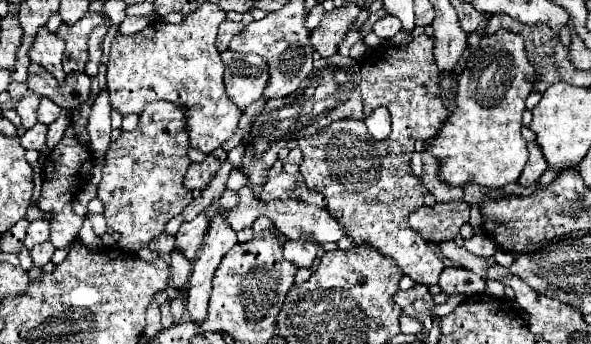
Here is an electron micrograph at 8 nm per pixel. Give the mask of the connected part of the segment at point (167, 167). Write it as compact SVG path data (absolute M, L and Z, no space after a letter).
M150 102L150 104L144 108L142 116L140 116L138 128L136 128L134 132L120 132L118 140L108 148L108 152L106 152L106 168L102 170L102 182L98 184L98 198L100 198L102 204L104 204L104 216L106 216L108 228L112 228L114 232L118 232L118 242L116 242L118 248L122 248L122 250L126 250L126 252L132 252L132 254L136 254L140 248L146 248L158 234L162 234L164 224L166 224L170 218L178 216L178 214L184 210L184 206L188 206L188 204L192 202L192 192L182 186L184 174L186 174L188 166L192 164L192 160L188 158L188 148L190 148L190 144L188 144L188 134L186 134L184 108L182 108L182 106L176 106L176 104L172 104L172 102Z

